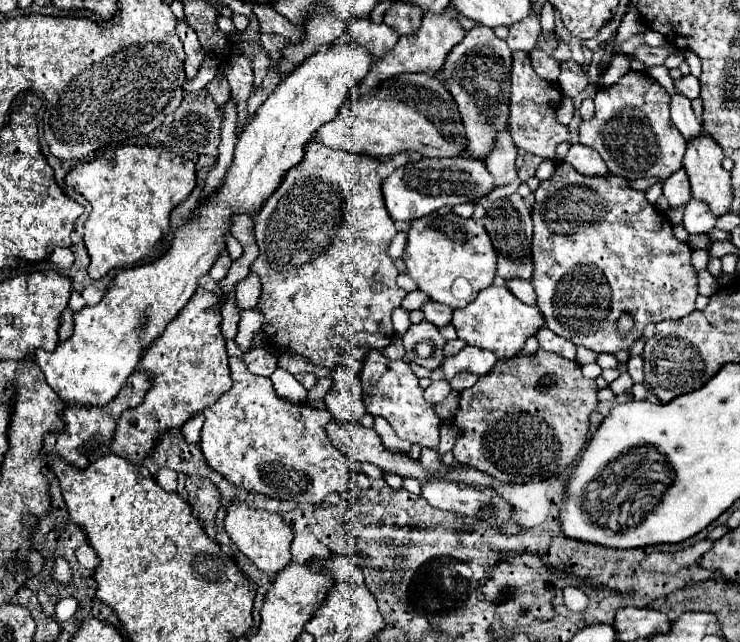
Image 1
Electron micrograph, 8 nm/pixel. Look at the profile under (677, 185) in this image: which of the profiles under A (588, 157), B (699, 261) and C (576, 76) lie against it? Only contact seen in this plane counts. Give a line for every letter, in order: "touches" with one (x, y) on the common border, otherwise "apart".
A: apart
B: apart
C: apart

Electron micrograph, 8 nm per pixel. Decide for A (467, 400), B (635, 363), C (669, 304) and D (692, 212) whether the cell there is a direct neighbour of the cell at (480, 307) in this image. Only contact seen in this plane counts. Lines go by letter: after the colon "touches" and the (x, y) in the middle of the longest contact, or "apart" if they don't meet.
A: touches (508, 358)
B: apart
C: touches (541, 314)
D: apart

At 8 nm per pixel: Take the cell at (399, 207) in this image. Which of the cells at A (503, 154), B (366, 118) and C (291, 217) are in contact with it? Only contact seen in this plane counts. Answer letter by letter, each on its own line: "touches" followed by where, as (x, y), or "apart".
A: touches (489, 173)
B: touches (442, 157)
C: touches (382, 194)

